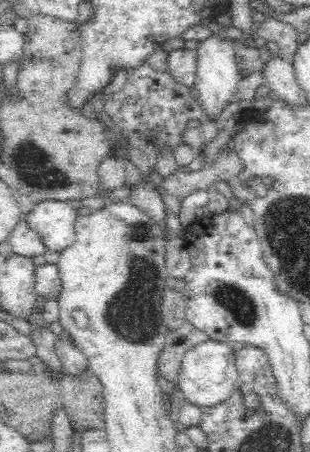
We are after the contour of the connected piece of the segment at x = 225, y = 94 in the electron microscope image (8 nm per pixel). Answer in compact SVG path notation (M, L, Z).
M210 34L206 39L199 41L195 48L196 77L195 87L199 93L199 102L203 111L208 114L210 121L214 121L224 107L228 104L229 97L236 91L237 81L242 73L236 65L234 47L230 40L220 35Z

